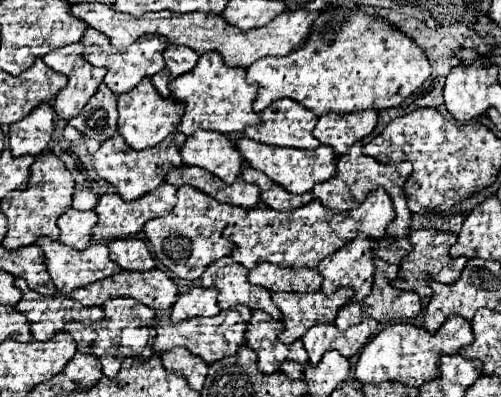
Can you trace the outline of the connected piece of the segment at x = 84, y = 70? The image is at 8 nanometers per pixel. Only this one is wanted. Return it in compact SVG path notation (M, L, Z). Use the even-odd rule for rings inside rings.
M89 27L89 29L85 31L85 35L83 35L81 41L71 43L71 45L67 45L67 47L57 47L57 49L49 51L49 53L43 57L43 61L45 61L51 69L63 73L63 75L69 79L67 87L57 93L57 97L55 97L55 107L53 107L63 119L75 117L75 113L79 113L79 109L83 109L83 105L91 99L91 95L95 93L95 89L99 87L99 83L101 83L103 77L105 77L105 69L103 69L103 67L95 67L95 65L91 65L91 63L83 57L83 49L85 49L87 45L109 47L111 43L109 43L109 39L107 39L105 35L101 35L99 31L95 31L93 27Z

